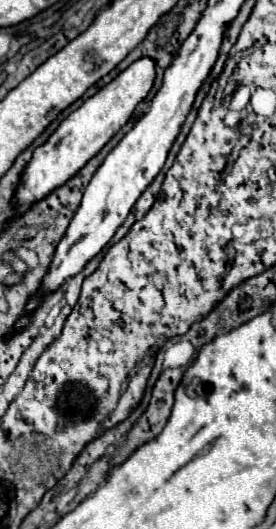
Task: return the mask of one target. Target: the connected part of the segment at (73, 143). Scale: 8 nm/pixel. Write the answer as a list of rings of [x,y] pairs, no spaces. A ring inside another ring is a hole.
[[[140,57],[128,69],[124,69],[114,81],[102,87],[96,95],[82,103],[76,111],[72,111],[58,129],[50,135],[50,139],[34,149],[32,161],[26,165],[22,173],[22,183],[16,191],[16,211],[26,211],[32,203],[46,197],[56,187],[64,185],[72,175],[76,175],[90,157],[94,157],[134,115],[138,103],[150,93],[156,79],[156,61],[152,57]]]

